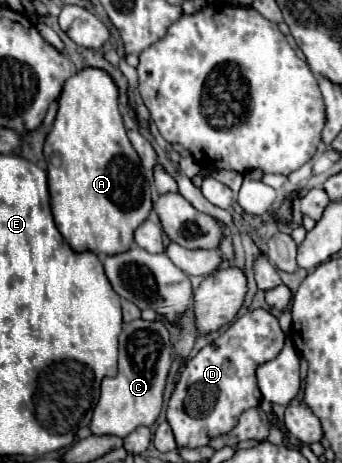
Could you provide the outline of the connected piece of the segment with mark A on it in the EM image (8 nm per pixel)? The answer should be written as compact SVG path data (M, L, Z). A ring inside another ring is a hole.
M97 68L71 76L43 148L53 220L73 252L115 256L133 246L133 232L153 210L153 192L133 150L117 104L117 86Z

